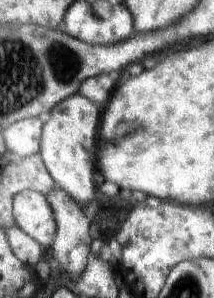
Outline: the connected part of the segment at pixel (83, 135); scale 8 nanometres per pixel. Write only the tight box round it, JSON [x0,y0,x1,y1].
[39,93,99,202]

